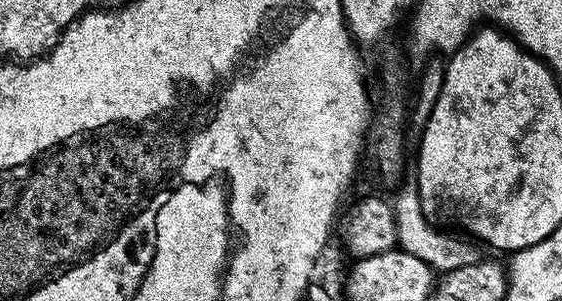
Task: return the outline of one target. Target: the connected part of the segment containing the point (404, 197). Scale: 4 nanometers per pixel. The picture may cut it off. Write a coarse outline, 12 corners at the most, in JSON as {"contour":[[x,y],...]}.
{"contour":[[407,172],[392,206],[397,244],[439,274],[485,260],[481,244],[440,233]]}

